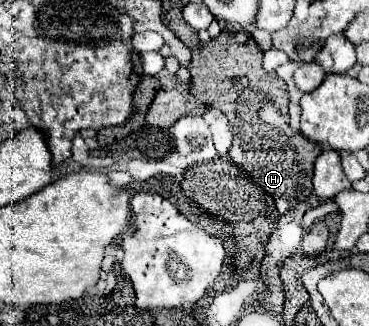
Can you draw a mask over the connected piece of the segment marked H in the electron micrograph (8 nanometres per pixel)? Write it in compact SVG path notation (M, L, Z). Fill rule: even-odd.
M221 32L199 50L193 50L187 70L191 74L191 94L213 108L219 102L219 110L229 118L233 146L227 156L247 176L253 176L253 208L261 218L267 224L277 224L297 204L309 204L309 210L319 206L321 200L313 194L311 178L313 162L323 148L289 128L287 86L277 72L263 68L263 52L253 36L245 32Z

